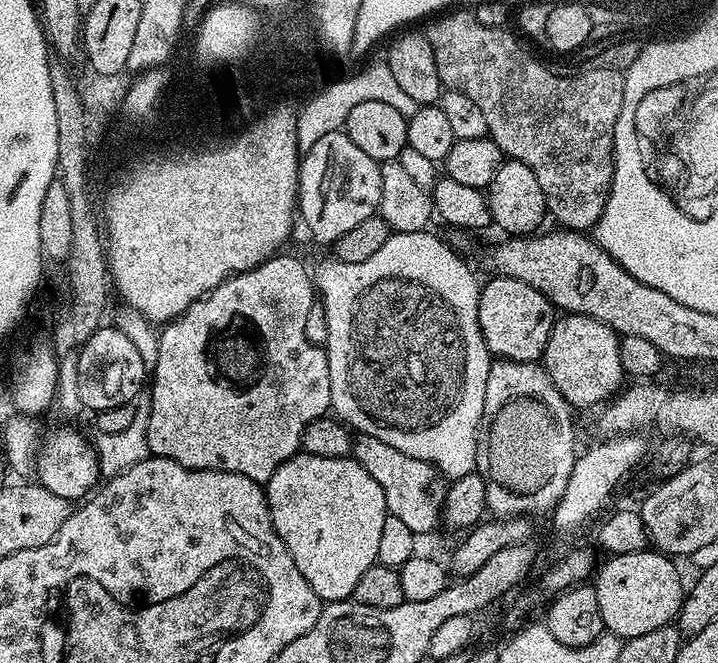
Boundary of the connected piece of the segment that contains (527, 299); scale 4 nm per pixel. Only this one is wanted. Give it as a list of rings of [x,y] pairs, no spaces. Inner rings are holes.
[[[493,275],[492,280],[484,280],[478,298],[478,326],[482,330],[482,338],[493,357],[526,362],[539,361],[546,350],[546,342],[550,338],[550,330],[558,319],[557,309],[534,286],[526,286],[526,282],[518,282],[513,276]]]

